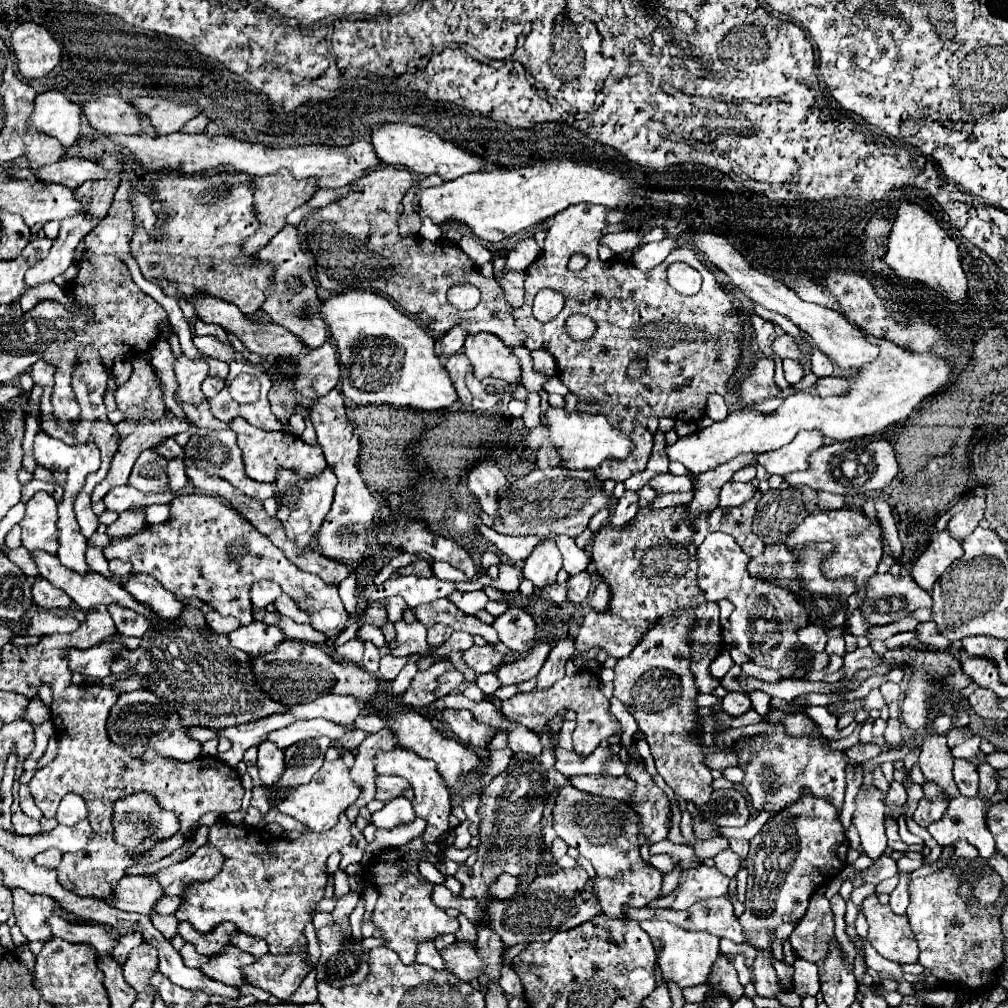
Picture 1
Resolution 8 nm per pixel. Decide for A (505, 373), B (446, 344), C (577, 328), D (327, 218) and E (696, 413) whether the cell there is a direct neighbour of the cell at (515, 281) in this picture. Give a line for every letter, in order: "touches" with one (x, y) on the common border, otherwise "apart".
A: apart
B: apart
C: apart
D: touches (504, 295)
E: touches (524, 293)

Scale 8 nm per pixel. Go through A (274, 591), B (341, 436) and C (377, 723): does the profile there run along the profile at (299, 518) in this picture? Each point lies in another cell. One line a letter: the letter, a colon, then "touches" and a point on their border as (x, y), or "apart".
A: apart
B: touches (332, 501)
C: apart

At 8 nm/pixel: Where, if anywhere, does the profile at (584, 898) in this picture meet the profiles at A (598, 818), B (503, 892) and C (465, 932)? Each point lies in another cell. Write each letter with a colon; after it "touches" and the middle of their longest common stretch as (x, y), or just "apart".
A: touches (598, 900)
B: touches (507, 899)
C: touches (469, 919)

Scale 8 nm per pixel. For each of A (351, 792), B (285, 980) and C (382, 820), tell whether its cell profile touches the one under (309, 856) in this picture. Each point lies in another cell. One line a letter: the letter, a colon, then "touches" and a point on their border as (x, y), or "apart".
A: touches (328, 829)
B: touches (286, 950)
C: apart

